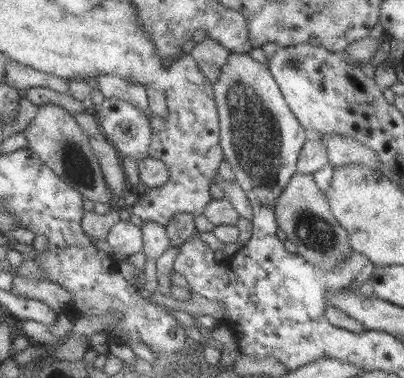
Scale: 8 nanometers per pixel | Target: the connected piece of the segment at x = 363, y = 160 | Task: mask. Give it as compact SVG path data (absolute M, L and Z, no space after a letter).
M325 134L320 140L324 143L332 167L356 164L377 169L378 159L374 151L353 138Z

